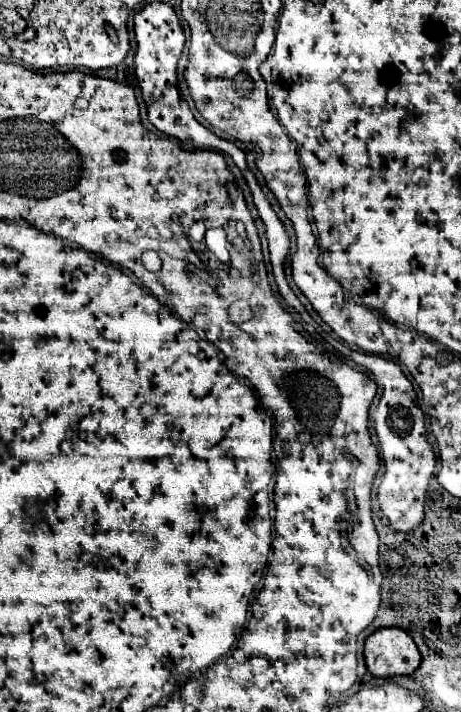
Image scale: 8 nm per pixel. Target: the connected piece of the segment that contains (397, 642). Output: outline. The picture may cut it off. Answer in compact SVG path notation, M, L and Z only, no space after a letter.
M383 627L365 639L365 663L375 677L411 675L421 655L409 633L399 627Z

